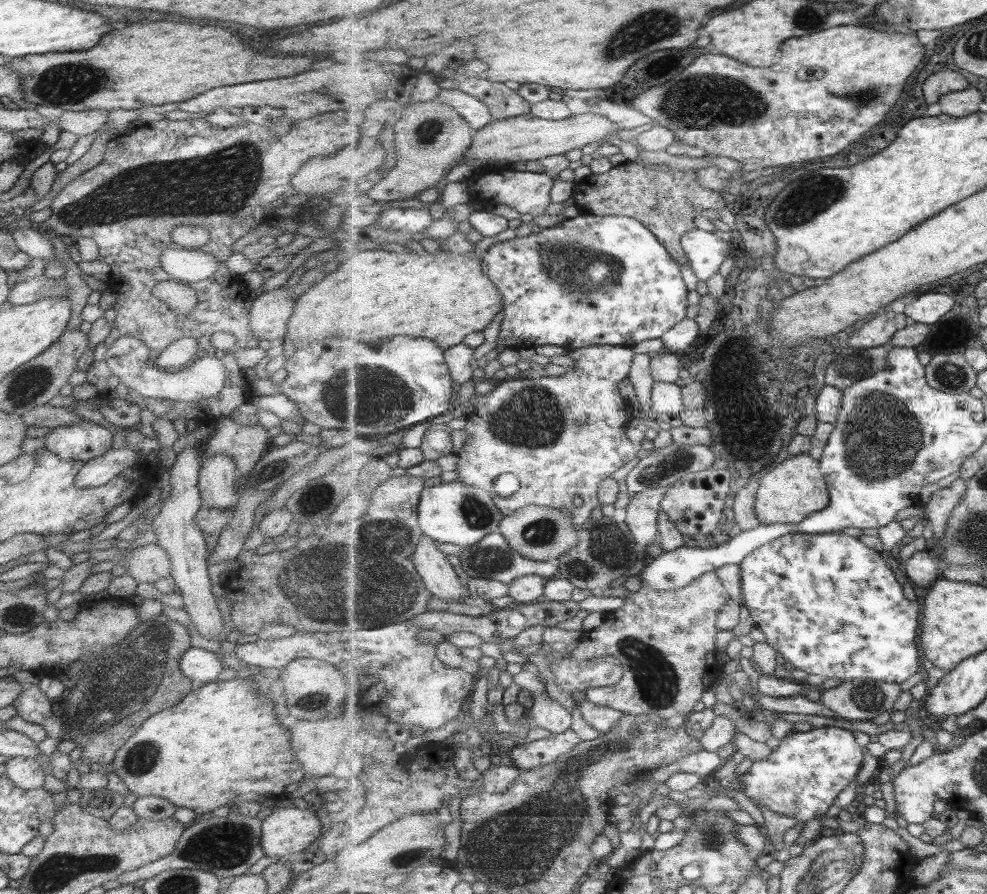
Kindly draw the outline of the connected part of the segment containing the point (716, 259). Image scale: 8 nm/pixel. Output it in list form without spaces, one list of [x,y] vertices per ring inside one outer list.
[[[690,230],[683,237],[683,249],[688,258],[692,260],[692,268],[699,281],[705,283],[718,274],[720,266],[726,262],[728,256],[732,256],[734,244],[724,242],[714,232],[704,230]]]

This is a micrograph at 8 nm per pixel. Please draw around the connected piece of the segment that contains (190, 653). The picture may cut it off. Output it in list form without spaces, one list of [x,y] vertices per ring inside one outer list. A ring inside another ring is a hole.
[[[190,647],[179,662],[182,673],[196,685],[217,680],[223,671],[219,655],[204,648]]]

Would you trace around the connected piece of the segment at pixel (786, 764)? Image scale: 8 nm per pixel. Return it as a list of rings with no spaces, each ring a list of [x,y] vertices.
[[[815,728],[812,732],[793,730],[781,741],[779,748],[765,760],[755,762],[749,772],[743,774],[743,792],[756,804],[763,804],[784,817],[800,821],[800,827],[810,820],[824,820],[830,808],[836,804],[840,792],[844,792],[852,782],[857,782],[865,762],[865,750],[859,743],[858,733],[844,728]]]

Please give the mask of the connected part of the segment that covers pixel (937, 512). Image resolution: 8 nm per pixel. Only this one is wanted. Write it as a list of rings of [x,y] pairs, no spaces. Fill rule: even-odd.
[[[964,477],[956,479],[950,487],[936,491],[926,503],[926,516],[934,530],[935,540],[947,533],[952,512],[969,492],[967,481]]]

